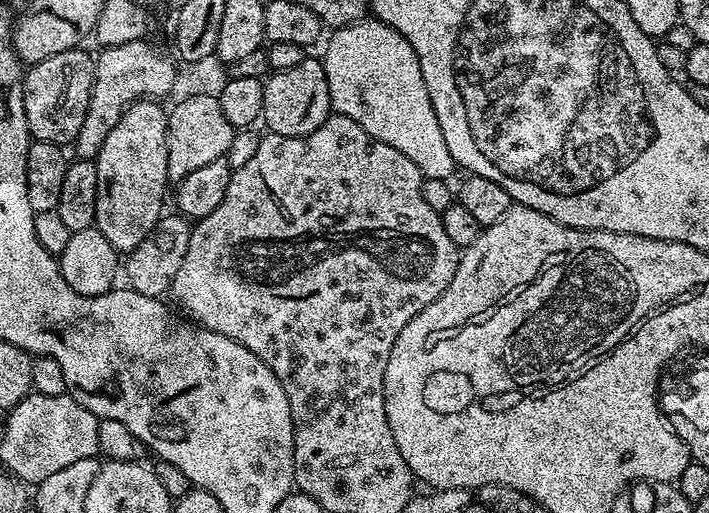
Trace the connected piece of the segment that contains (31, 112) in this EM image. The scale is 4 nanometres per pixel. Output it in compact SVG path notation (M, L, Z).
M83 47L71 48L70 50L62 50L62 54L54 54L50 58L46 58L42 62L31 65L24 73L24 109L26 110L26 122L28 123L28 135L32 140L45 140L51 144L61 146L71 145L78 138L78 130L82 130L82 121L86 119L86 110L90 106L90 94L92 93L92 83L94 82L94 70L96 62L93 53L84 52Z

